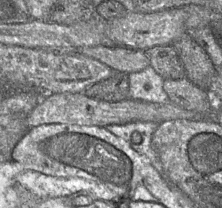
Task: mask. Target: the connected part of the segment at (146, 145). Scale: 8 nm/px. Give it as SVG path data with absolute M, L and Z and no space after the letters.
M135 121L123 125L108 125L105 128L124 139L136 152L146 156L156 170L163 174L159 156L152 147L152 137L159 124L161 123Z

